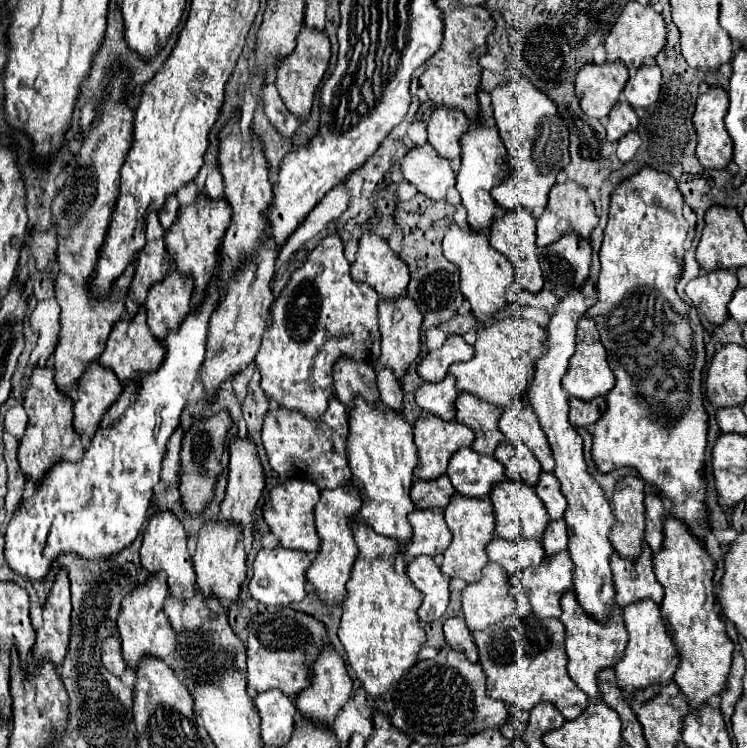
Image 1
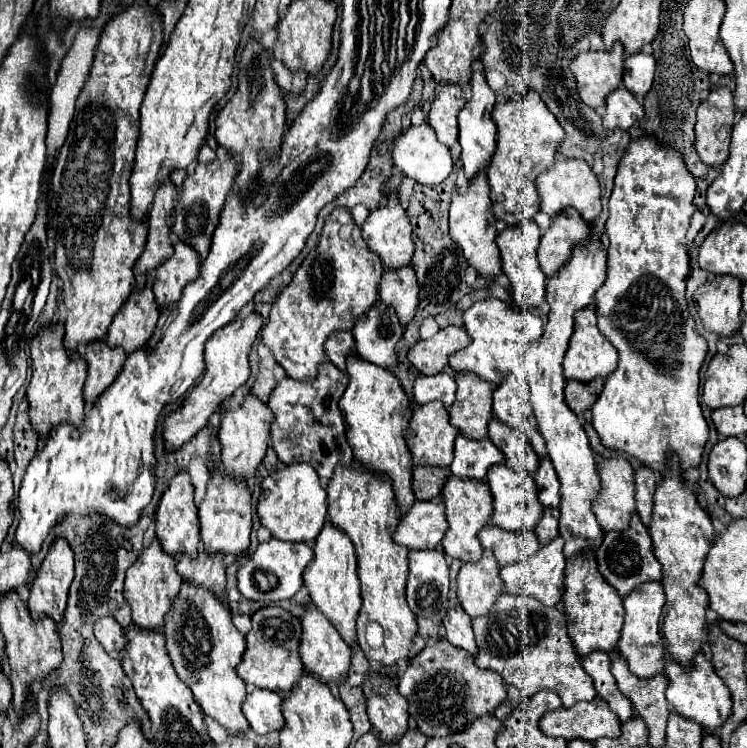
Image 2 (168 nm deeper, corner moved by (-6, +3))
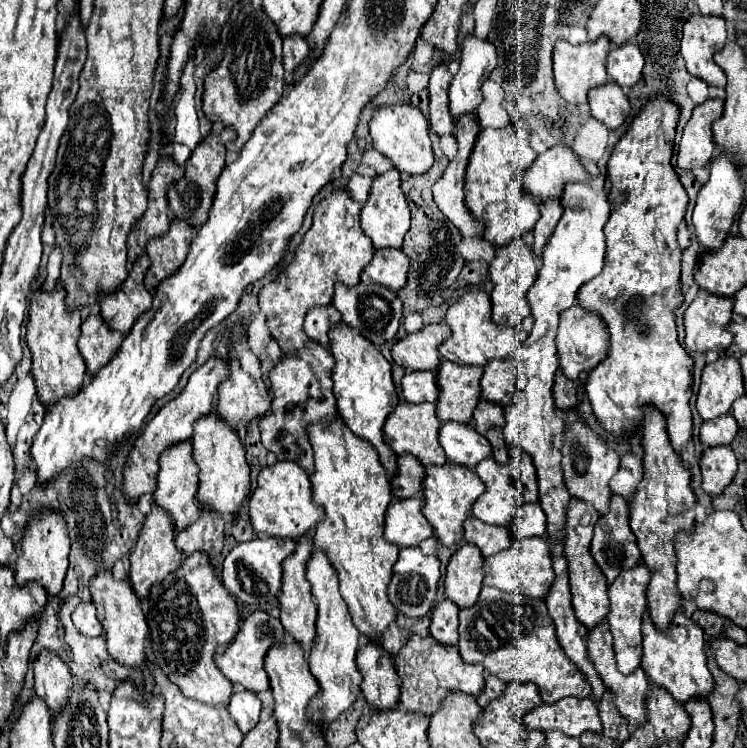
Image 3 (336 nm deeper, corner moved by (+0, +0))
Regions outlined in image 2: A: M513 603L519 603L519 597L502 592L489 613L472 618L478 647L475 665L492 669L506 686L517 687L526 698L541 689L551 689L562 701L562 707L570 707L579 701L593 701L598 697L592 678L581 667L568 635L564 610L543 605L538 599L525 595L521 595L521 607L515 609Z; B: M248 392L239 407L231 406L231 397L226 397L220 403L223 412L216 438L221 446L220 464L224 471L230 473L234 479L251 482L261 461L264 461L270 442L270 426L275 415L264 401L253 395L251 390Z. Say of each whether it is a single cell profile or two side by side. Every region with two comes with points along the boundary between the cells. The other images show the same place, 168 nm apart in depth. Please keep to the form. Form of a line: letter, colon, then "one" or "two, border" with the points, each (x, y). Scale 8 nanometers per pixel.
A: one
B: one

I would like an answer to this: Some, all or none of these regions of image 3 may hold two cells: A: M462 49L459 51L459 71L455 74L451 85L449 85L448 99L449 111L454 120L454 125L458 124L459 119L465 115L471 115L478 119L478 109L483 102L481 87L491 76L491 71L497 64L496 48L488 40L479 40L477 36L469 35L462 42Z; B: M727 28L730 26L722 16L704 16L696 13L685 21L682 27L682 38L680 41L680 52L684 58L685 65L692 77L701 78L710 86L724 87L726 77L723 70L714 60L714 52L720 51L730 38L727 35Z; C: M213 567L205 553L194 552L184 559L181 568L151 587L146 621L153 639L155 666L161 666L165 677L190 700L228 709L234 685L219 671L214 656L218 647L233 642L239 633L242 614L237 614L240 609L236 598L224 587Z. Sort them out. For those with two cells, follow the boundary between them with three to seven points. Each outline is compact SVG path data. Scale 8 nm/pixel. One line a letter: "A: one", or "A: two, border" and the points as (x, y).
A: one
B: one
C: one

